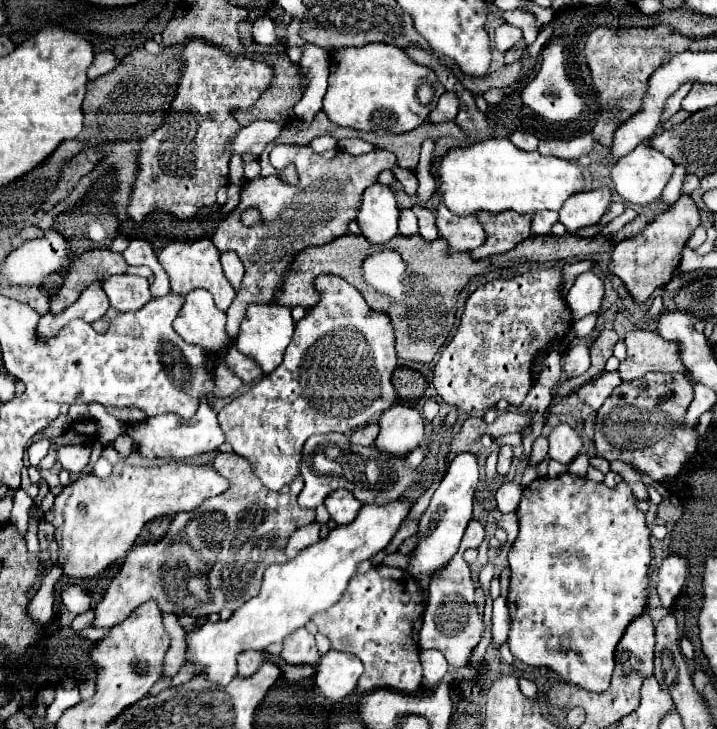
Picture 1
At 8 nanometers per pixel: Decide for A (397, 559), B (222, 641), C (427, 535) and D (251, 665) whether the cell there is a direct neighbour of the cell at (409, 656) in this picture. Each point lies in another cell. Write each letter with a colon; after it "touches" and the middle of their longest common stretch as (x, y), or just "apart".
A: touches (394, 566)
B: touches (336, 601)
C: touches (410, 574)
D: apart

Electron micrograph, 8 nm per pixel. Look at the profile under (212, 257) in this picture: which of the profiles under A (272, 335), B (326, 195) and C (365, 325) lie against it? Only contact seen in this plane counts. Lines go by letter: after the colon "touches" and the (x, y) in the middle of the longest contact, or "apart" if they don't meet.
A: apart
B: touches (215, 245)
C: apart

